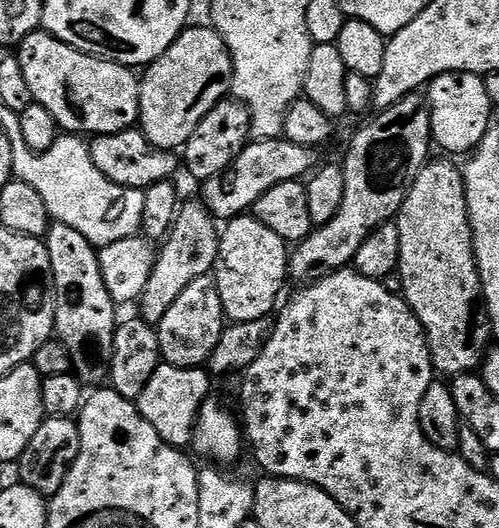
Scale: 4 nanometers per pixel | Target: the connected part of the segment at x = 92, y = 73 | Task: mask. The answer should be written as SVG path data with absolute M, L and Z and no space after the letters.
M46 30L29 34L29 38L25 38L19 44L17 55L21 62L21 70L29 82L29 90L33 90L35 103L45 106L45 110L53 114L64 133L86 134L88 137L121 134L138 125L140 77L132 69L112 60L87 56L81 50L61 42L56 36L49 35Z

